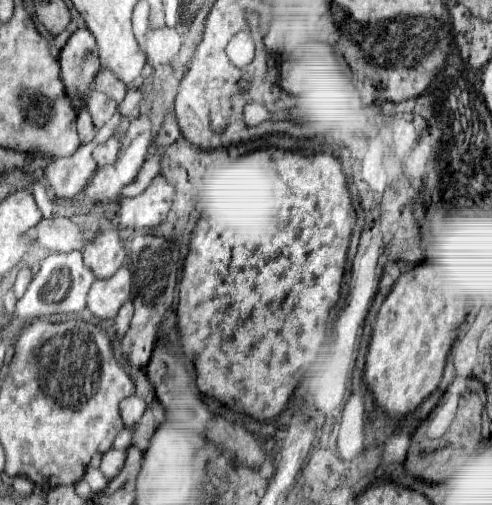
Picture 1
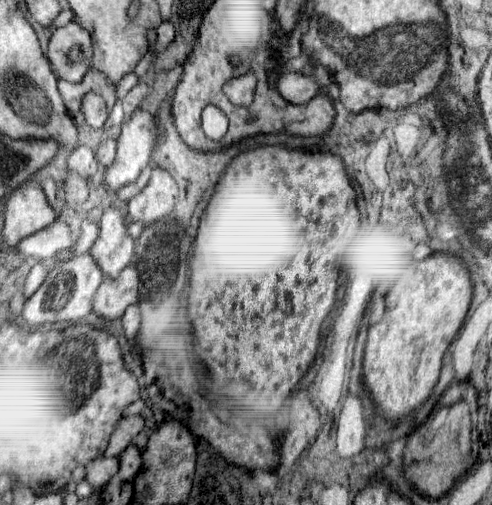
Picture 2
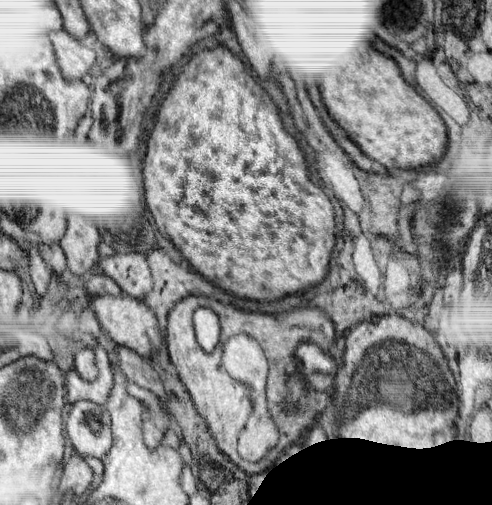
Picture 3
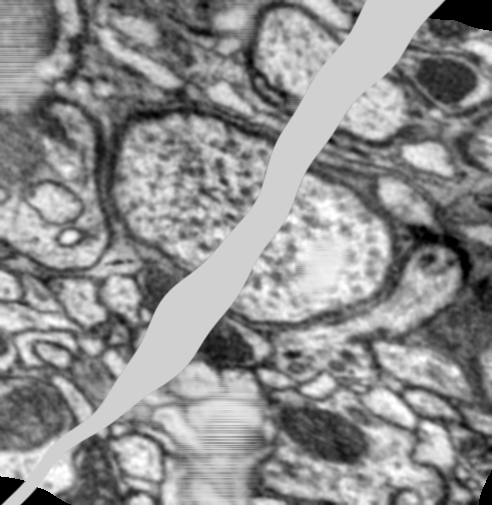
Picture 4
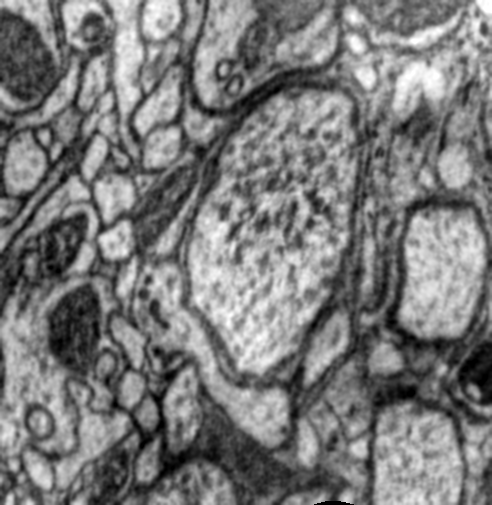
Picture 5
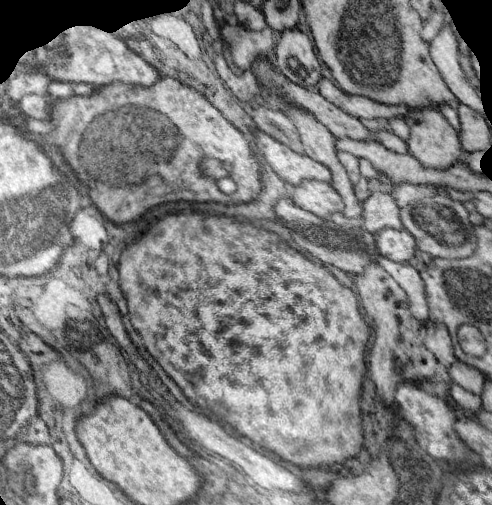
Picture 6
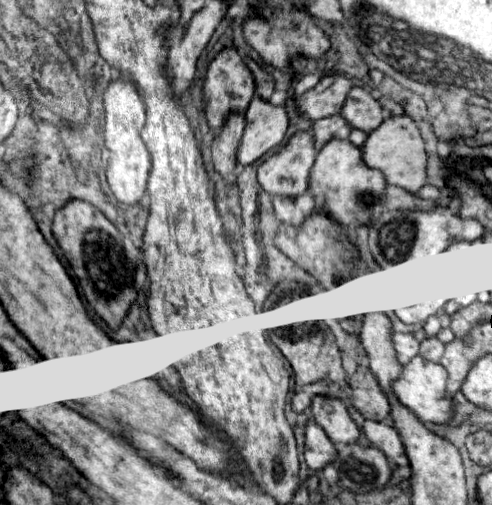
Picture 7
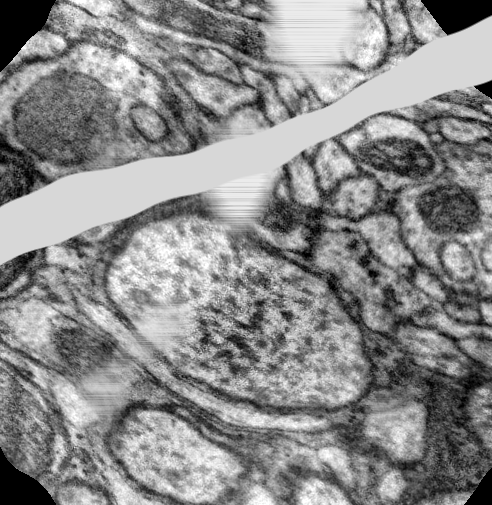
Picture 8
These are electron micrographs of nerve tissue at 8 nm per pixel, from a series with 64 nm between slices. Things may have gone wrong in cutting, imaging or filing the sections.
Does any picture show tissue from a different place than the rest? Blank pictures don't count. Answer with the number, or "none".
7

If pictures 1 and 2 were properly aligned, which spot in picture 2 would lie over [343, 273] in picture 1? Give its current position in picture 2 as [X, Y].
[340, 274]

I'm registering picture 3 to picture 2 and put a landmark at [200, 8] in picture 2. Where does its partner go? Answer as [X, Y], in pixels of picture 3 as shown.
[221, 459]

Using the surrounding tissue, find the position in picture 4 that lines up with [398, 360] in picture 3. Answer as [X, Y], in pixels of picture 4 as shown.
[34, 14]

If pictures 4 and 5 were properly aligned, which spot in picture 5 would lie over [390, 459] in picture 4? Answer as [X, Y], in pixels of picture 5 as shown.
[74, 396]

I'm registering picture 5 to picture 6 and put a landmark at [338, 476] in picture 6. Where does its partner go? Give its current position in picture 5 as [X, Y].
[274, 381]

